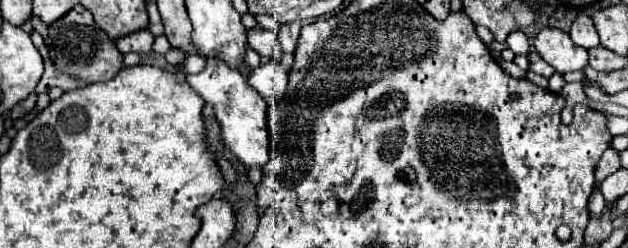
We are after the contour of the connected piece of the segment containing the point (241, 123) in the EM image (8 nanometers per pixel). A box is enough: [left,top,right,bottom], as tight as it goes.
[187,60,271,170]

